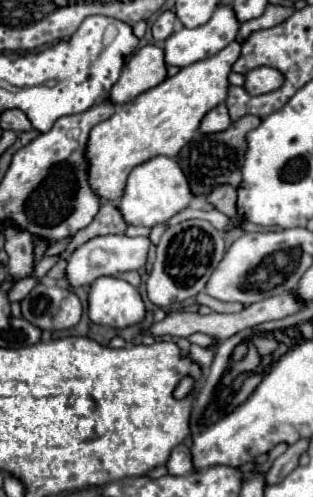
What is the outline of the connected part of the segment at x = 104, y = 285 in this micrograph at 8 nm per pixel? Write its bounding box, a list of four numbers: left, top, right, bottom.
[89,276,145,328]

